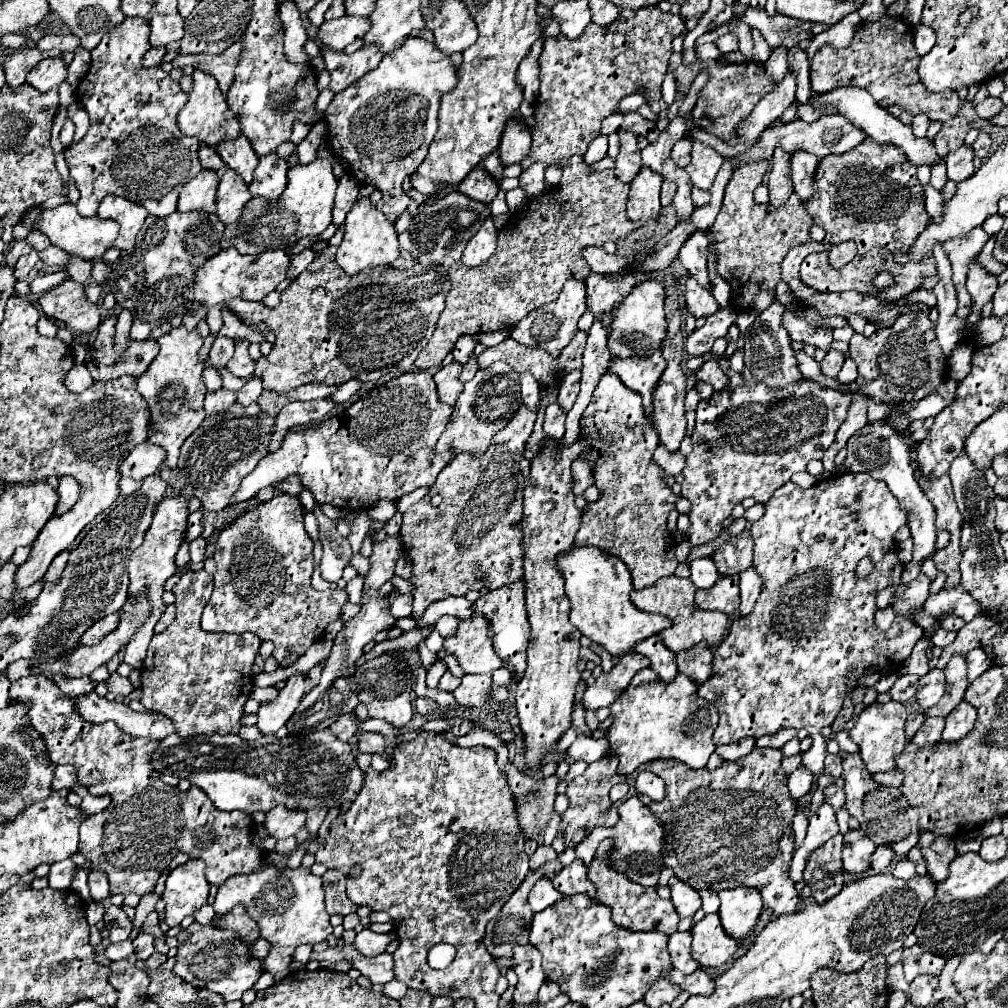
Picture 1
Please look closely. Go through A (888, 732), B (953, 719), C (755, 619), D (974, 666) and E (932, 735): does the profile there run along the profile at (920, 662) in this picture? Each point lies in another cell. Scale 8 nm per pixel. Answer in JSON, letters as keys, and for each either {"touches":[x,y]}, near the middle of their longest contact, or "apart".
{"A":"apart","B":"apart","C":{"touches":[911,652]},"D":"apart","E":"apart"}

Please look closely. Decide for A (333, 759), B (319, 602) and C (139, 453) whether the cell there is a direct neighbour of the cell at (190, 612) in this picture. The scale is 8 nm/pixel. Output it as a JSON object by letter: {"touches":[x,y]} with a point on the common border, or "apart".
{"A":{"touches":[205,733]},"B":{"touches":[222,631]},"C":"apart"}

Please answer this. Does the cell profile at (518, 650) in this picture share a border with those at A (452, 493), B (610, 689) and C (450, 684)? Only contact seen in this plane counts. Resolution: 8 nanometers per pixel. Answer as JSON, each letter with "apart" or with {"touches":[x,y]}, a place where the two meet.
{"A":{"touches":[506,585]},"B":"apart","C":"apart"}

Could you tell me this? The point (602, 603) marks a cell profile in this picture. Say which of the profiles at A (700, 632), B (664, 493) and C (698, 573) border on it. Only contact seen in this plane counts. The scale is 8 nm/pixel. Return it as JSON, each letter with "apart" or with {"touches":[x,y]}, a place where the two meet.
{"A":{"touches":[651,612]},"B":{"touches":[615,556]},"C":"apart"}

